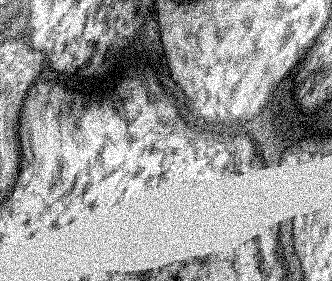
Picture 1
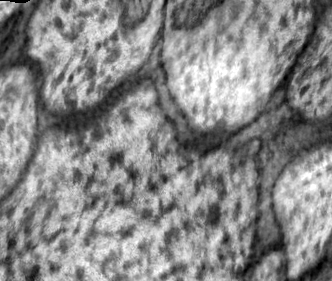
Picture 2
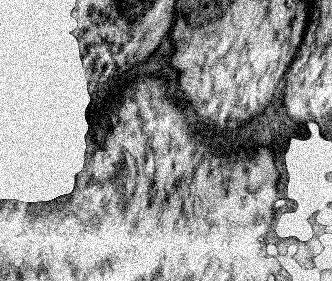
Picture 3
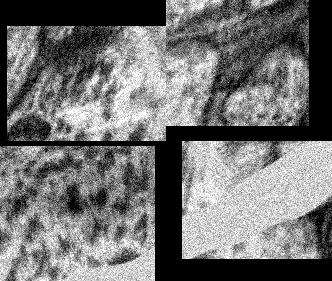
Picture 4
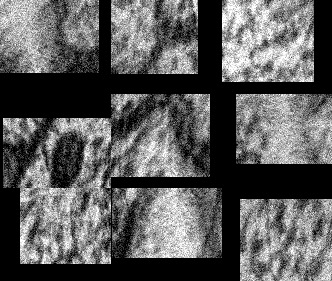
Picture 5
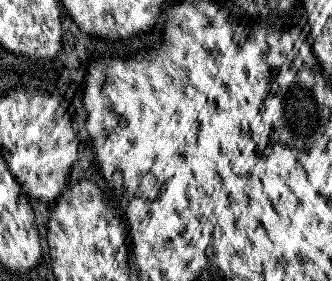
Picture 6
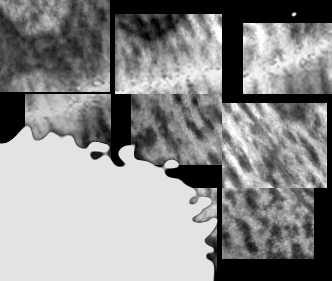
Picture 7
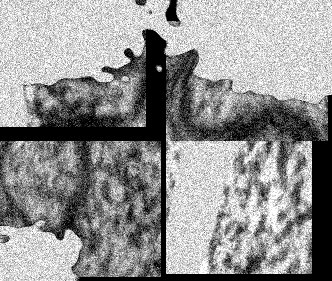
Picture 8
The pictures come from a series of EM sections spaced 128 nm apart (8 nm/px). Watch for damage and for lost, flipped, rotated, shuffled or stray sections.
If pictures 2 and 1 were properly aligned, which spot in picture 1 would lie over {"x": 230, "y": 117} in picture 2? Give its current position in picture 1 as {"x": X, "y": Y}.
{"x": 234, "y": 91}

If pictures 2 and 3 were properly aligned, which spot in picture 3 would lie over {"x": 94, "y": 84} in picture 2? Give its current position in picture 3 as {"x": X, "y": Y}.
{"x": 105, "y": 92}

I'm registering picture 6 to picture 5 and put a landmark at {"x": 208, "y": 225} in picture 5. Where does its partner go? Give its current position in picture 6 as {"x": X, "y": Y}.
{"x": 45, "y": 252}

